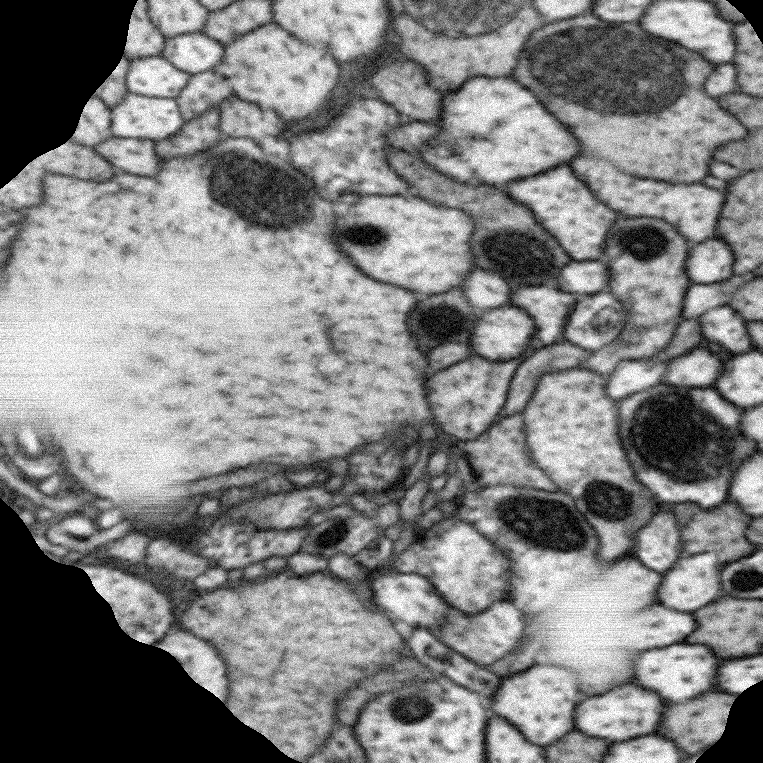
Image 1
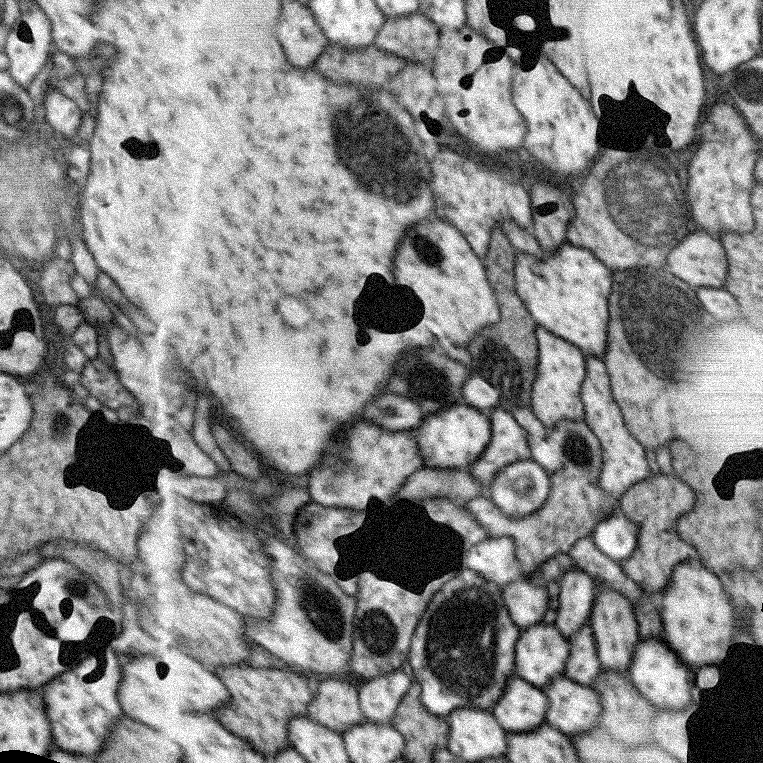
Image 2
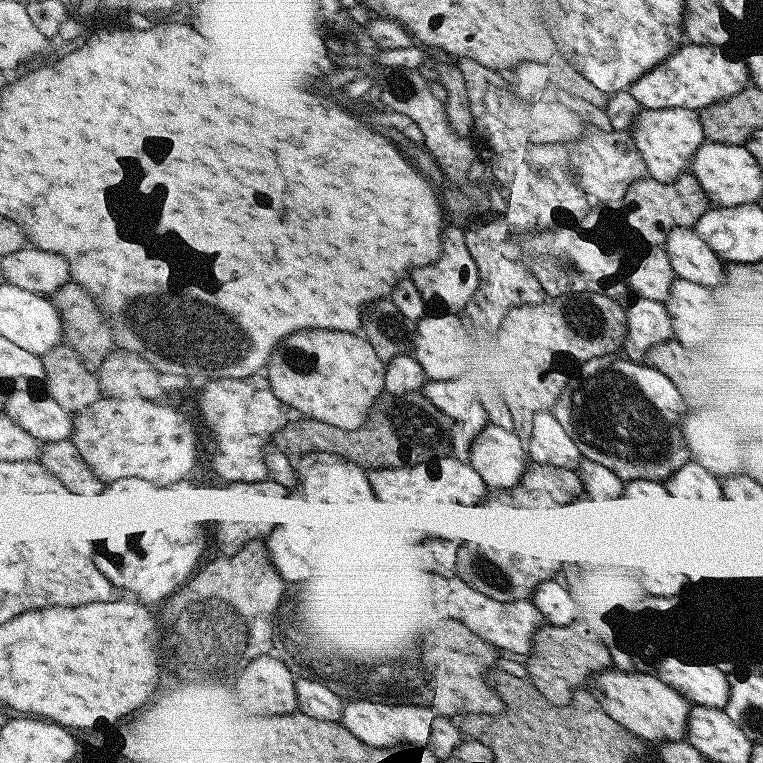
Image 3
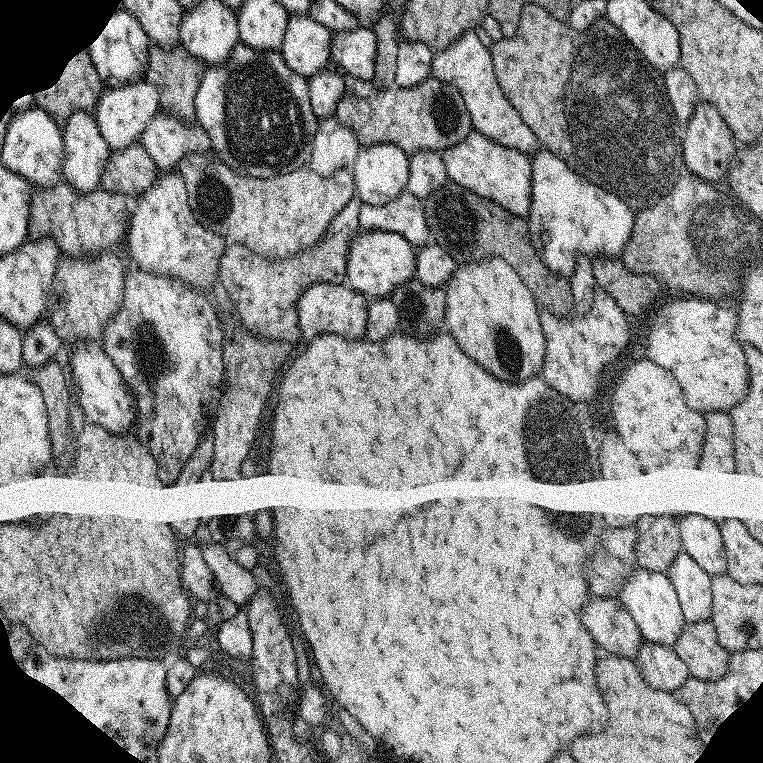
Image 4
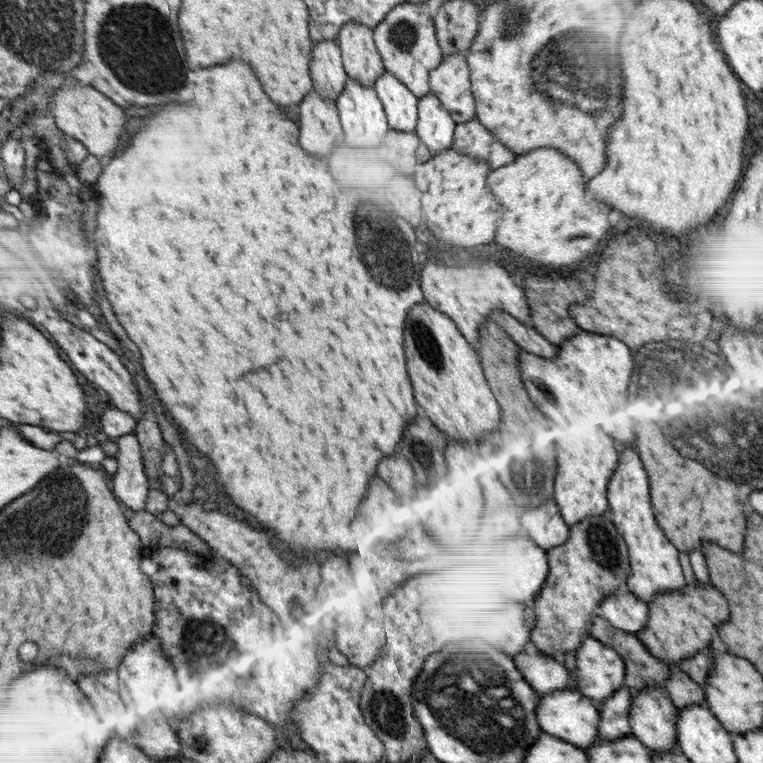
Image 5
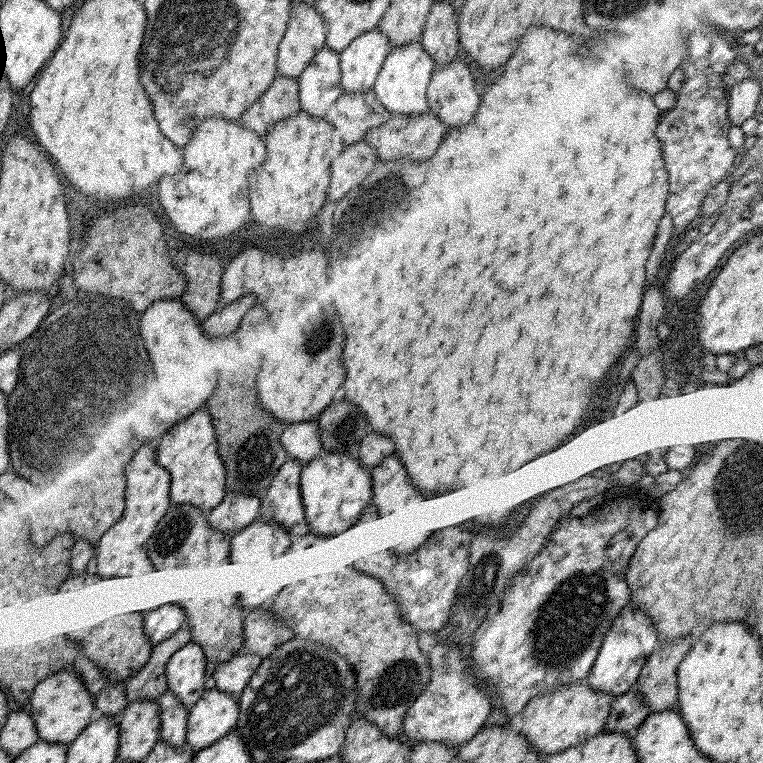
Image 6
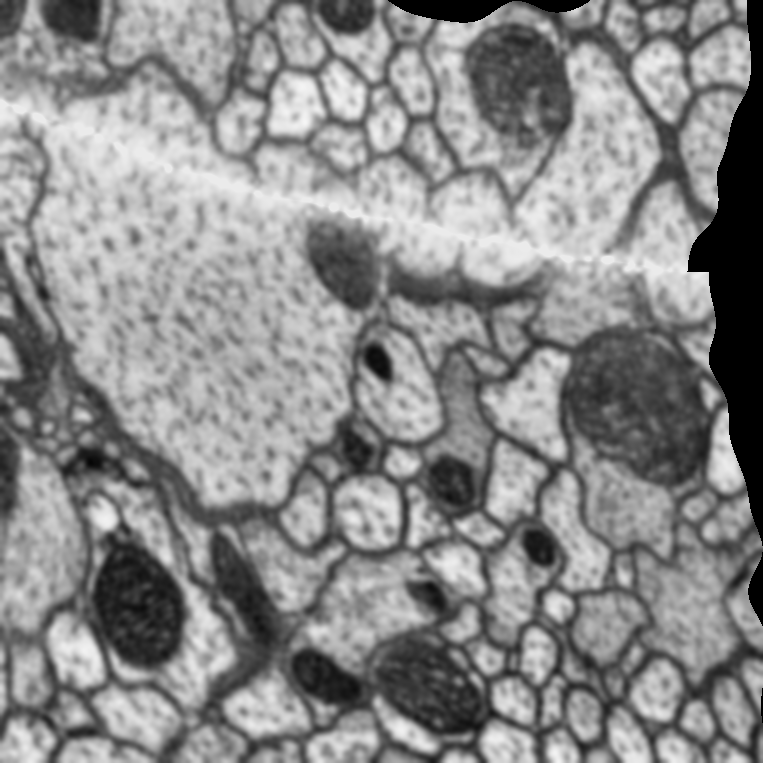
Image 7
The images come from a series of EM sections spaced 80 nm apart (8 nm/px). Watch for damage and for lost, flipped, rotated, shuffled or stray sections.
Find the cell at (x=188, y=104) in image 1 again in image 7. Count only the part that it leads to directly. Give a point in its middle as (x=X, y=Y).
(x=344, y=147)

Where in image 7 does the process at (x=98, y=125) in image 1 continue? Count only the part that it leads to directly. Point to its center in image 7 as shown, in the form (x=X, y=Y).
(x=265, y=60)

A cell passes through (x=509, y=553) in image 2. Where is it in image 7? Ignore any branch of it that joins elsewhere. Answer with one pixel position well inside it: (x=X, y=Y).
(x=466, y=624)

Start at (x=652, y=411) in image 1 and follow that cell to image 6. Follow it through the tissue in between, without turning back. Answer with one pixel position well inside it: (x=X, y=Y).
(x=295, y=707)

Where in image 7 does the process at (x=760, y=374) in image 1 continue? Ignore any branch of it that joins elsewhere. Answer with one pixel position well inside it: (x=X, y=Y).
(x=510, y=697)

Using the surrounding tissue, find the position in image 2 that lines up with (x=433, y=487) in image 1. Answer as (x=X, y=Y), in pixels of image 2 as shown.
(x=251, y=497)

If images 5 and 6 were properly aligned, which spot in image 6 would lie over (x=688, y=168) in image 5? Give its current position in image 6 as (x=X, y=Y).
(x=90, y=136)

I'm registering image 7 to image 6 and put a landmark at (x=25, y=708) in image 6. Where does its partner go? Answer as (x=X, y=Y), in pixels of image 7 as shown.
(x=687, y=686)

